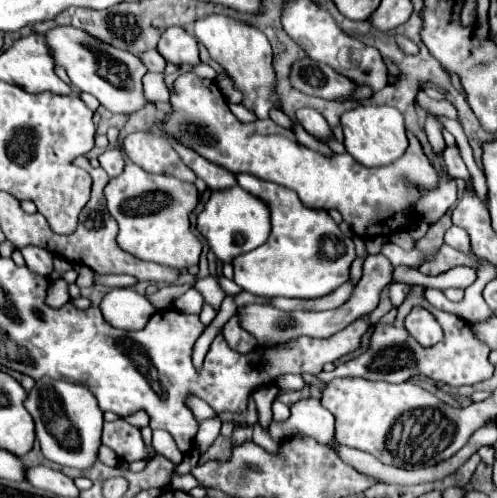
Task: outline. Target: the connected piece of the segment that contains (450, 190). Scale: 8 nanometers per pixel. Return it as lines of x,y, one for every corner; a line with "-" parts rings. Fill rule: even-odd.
438,159
432,161
432,165
436,167
438,175
440,175
440,185
438,189
434,189
432,193
424,193
424,197
416,203
416,211
418,215
426,221
426,223
436,223
456,201
456,183
450,179
444,177
442,169
440,169
440,163

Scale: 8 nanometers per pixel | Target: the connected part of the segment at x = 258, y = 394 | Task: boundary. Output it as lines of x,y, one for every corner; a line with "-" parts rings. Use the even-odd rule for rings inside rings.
263,385
252,393
252,398
258,410
258,423
268,431
268,425
272,421
271,406
279,393
276,385

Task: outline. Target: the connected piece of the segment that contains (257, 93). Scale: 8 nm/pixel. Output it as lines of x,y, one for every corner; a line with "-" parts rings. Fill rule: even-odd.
208,15
194,21
192,27
194,37
206,45
210,51
210,57
220,63
228,75
234,79
236,87
244,93
244,103
248,109
252,109
258,119
268,119
268,111
274,107
270,97
276,97
272,91
274,85
274,69
272,69
272,47
266,39
266,35
248,23
240,23
228,15

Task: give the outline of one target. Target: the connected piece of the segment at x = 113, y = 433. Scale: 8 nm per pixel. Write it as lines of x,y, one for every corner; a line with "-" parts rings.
122,417
112,421
112,423
104,423
102,443
108,445
110,449
114,449
116,455
126,463
146,459
150,453
142,441
140,429
126,423

